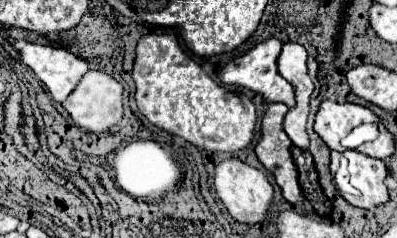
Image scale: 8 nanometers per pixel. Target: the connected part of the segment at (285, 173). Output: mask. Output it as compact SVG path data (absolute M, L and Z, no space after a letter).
M284 103L268 105L262 117L262 137L256 145L256 157L276 177L284 199L294 205L298 201L304 201L304 195L298 185L298 171L290 153L292 141L288 141L288 135L282 129L282 119L286 111L288 107Z

